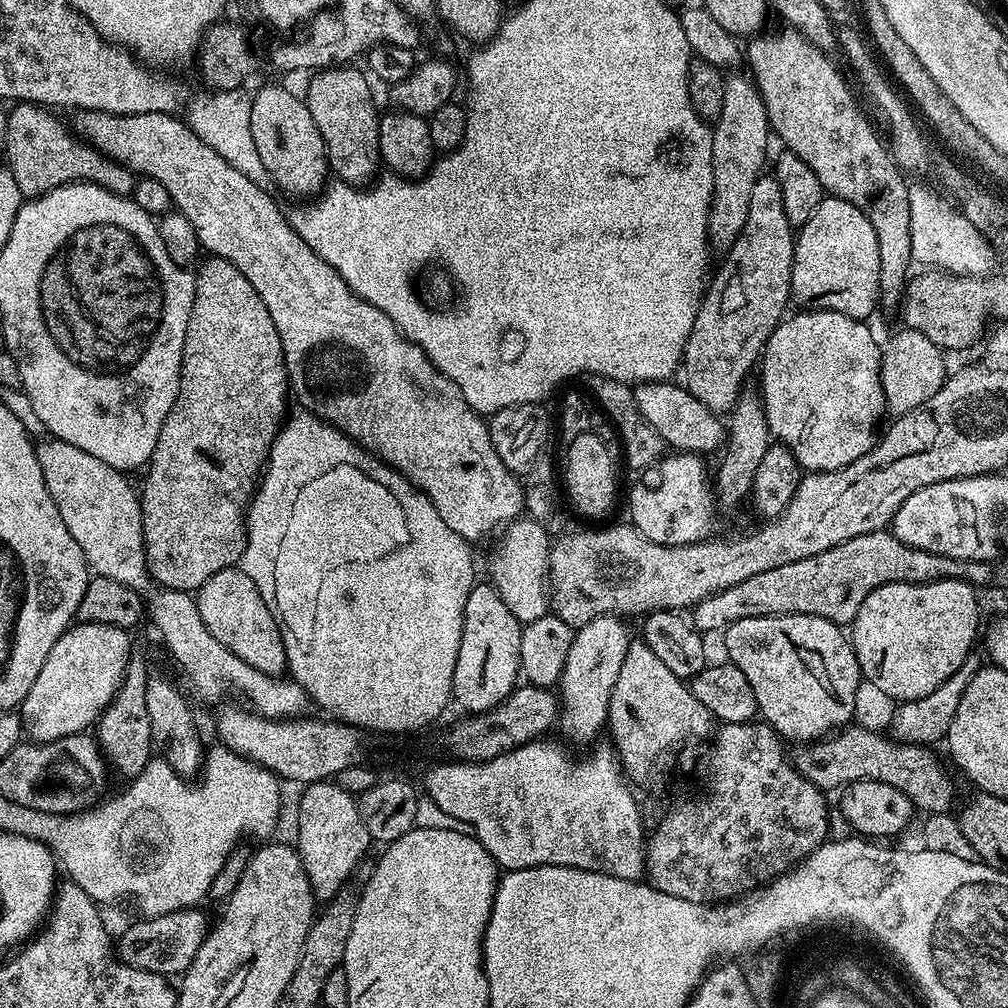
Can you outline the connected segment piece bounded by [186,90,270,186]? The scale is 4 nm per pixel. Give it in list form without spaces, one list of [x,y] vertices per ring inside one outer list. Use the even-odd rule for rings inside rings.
[[[216,90],[208,95],[212,96],[200,96],[192,106],[190,104],[187,107],[188,127],[194,130],[194,134],[198,134],[198,138],[202,138],[202,142],[206,142],[206,146],[210,146],[210,150],[214,150],[214,154],[226,158],[226,162],[230,162],[230,166],[234,166],[238,174],[246,174],[246,178],[250,178],[255,184],[267,185],[270,180],[269,172],[263,168],[251,134],[250,114],[253,97],[244,93],[244,90]]]

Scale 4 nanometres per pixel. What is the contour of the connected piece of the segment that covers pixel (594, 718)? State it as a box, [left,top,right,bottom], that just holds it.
[558,616,630,745]

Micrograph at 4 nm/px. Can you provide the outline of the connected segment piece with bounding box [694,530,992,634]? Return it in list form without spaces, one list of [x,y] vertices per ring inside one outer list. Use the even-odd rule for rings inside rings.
[[[881,530],[862,534],[858,538],[850,538],[850,542],[842,542],[822,554],[814,554],[810,558],[802,558],[802,562],[790,562],[790,566],[774,566],[774,570],[766,570],[763,574],[754,574],[754,578],[746,578],[746,582],[738,582],[738,586],[722,590],[718,594],[708,596],[694,609],[694,624],[701,633],[719,633],[744,618],[766,618],[767,616],[793,616],[806,614],[833,620],[841,626],[851,625],[858,614],[862,602],[874,591],[887,584],[929,584],[935,580],[966,580],[973,586],[981,586],[991,578],[992,572],[983,560],[955,560],[938,554],[923,552],[911,548],[892,535],[891,531]]]

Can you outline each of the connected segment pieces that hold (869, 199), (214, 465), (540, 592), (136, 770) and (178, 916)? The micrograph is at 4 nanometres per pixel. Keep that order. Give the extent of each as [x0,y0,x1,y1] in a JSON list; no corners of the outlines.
[[746,28,914,310],[138,256,290,593],[488,518,553,625],[94,642,154,778],[114,907,210,978]]

